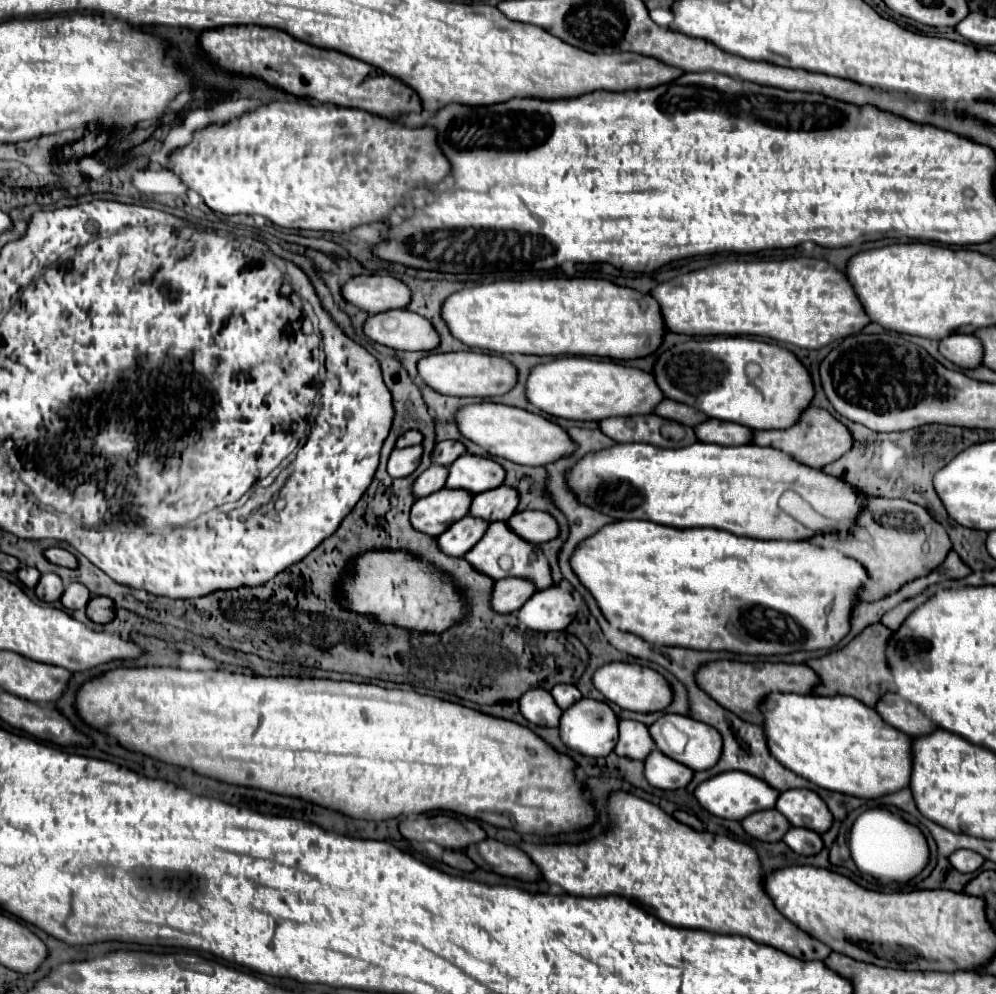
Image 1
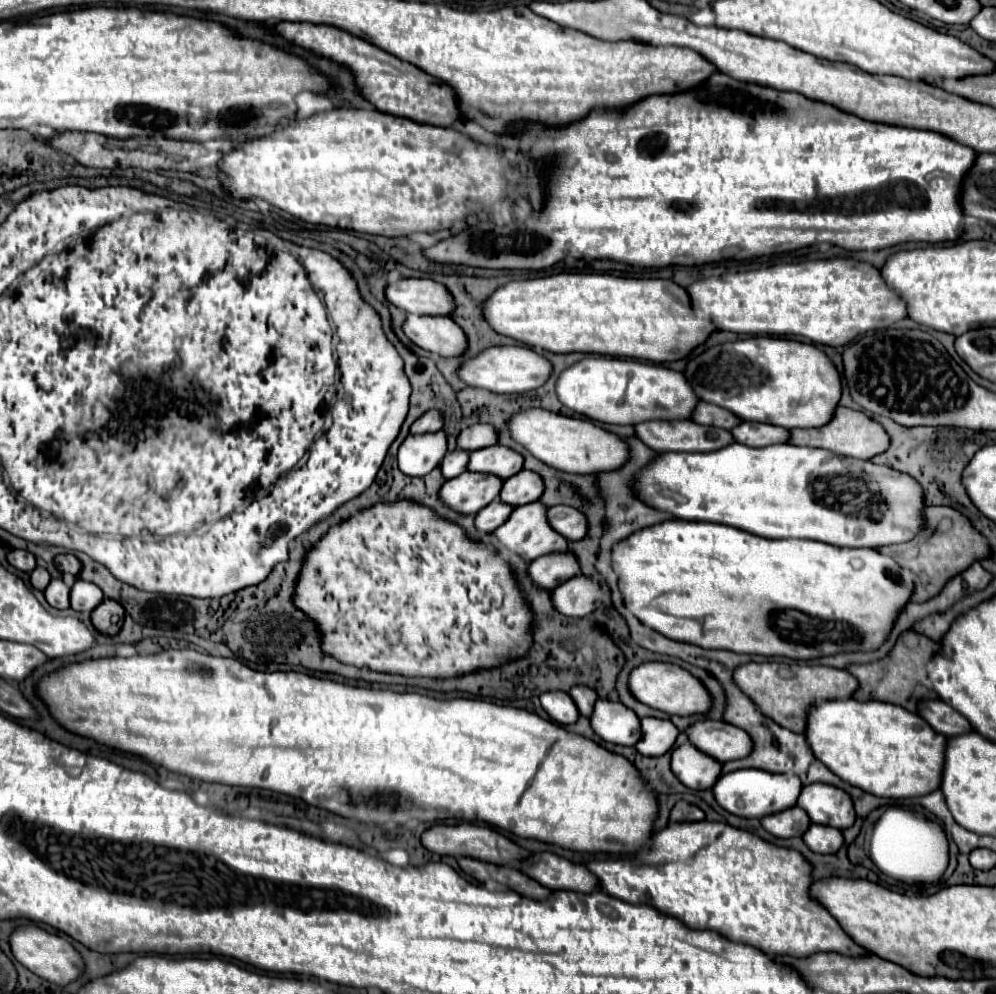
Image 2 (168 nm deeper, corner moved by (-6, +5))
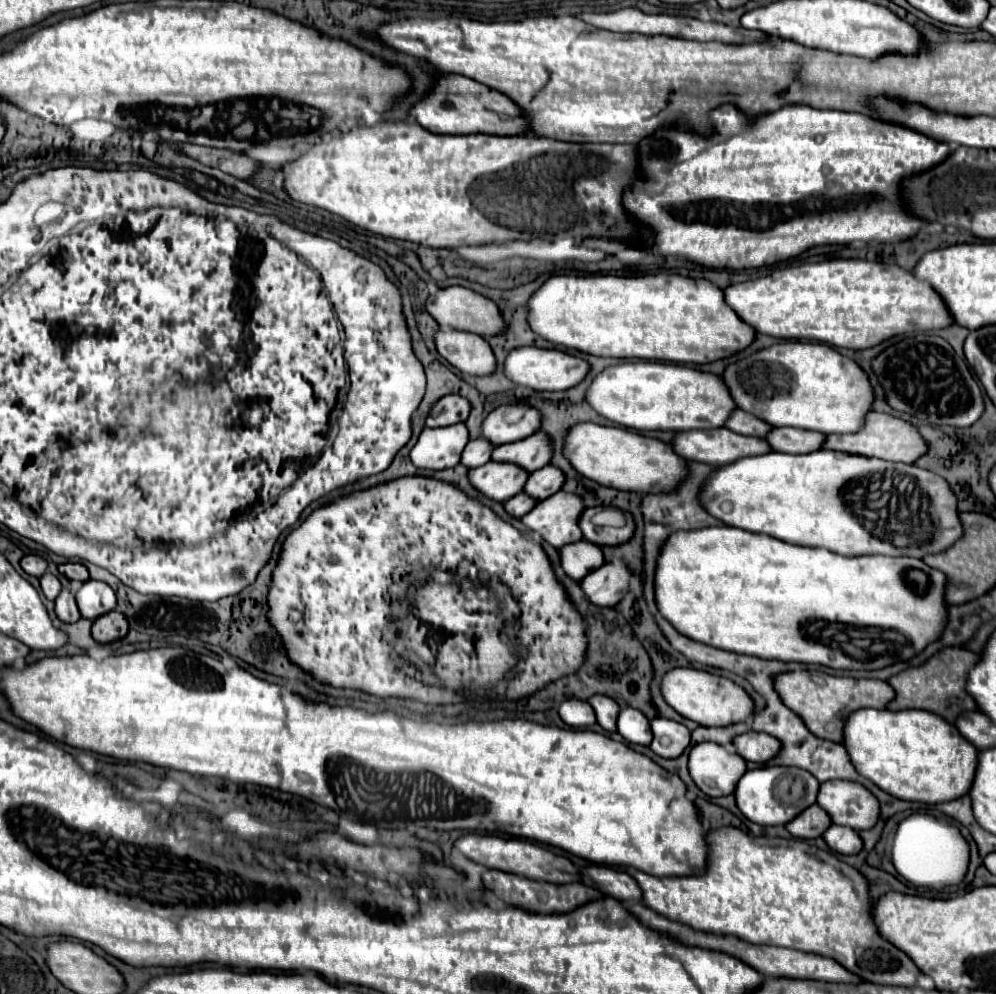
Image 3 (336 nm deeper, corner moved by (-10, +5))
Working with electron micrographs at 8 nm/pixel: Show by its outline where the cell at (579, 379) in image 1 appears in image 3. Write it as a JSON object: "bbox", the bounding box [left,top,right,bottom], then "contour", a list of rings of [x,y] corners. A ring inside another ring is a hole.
{"bbox":[586,362,736,430],"contour":[[[622,362],[610,366],[596,376],[586,396],[598,414],[634,430],[712,430],[722,428],[736,410],[736,402],[720,376],[664,362]]]}

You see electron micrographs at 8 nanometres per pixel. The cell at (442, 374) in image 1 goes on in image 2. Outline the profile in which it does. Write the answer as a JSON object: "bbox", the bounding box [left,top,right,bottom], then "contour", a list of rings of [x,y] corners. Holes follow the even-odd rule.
{"bbox":[456,346,550,394],"contour":[[[492,346],[482,350],[478,356],[464,360],[456,368],[456,376],[472,388],[482,388],[496,394],[522,394],[540,388],[548,380],[550,362],[526,346]]]}

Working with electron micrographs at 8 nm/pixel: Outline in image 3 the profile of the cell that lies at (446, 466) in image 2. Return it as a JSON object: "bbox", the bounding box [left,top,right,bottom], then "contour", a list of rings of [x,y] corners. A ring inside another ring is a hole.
{"bbox":[462,438,494,468],"contour":[[[476,438],[476,440],[470,440],[462,452],[462,462],[464,466],[468,468],[478,468],[486,462],[490,462],[490,456],[492,456],[492,450],[494,450],[494,444],[490,444],[486,438]]]}

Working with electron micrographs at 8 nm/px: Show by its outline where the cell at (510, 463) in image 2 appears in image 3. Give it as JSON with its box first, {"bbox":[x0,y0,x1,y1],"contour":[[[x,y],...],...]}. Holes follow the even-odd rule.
{"bbox":[492,432,554,472],"contour":[[[536,432],[520,442],[496,446],[492,452],[492,460],[514,462],[514,464],[522,466],[524,470],[534,472],[534,470],[540,470],[546,464],[550,464],[552,454],[554,454],[554,448],[552,448],[552,440],[548,438],[548,434]]]}

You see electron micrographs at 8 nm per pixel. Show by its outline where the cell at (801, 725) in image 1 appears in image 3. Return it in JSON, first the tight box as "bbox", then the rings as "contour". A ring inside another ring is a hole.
{"bbox":[844,710,978,804],"contour":[[[856,710],[846,720],[844,744],[856,770],[894,798],[910,802],[940,804],[966,796],[978,766],[976,746],[954,724],[926,710]]]}

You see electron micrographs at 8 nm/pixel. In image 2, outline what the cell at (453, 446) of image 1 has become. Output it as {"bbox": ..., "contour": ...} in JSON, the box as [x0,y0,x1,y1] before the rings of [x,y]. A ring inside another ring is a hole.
{"bbox":[456,424,496,452],"contour":[[[476,424],[476,426],[464,428],[456,438],[456,446],[466,452],[488,448],[494,444],[496,444],[496,430],[488,424]]]}

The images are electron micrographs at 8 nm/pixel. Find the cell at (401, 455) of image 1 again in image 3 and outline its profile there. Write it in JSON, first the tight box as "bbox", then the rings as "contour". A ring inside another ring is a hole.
{"bbox":[410,424,468,470],"contour":[[[466,424],[444,428],[424,428],[410,452],[414,466],[424,470],[444,470],[460,464],[464,446],[468,444]]]}

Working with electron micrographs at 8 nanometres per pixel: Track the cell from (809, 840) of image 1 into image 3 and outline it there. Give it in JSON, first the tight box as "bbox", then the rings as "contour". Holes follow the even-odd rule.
{"bbox":[824,826,864,854],"contour":[[[830,826],[824,834],[824,840],[828,842],[828,846],[838,852],[838,854],[858,854],[864,846],[860,834],[852,828],[844,828],[844,826]]]}

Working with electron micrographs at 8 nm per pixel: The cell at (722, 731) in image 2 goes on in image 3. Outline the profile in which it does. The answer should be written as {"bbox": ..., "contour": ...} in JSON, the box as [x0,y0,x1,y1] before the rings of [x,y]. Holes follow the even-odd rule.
{"bbox":[734,732,782,764],"contour":[[[766,732],[742,734],[734,738],[734,746],[742,758],[746,758],[748,762],[756,762],[756,764],[768,764],[770,758],[776,758],[782,748],[778,738]]]}

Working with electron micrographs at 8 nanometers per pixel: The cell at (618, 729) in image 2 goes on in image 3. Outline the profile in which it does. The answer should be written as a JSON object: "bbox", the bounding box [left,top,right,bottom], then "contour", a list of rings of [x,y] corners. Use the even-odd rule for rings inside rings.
{"bbox":[618,708,652,746],"contour":[[[622,708],[618,716],[618,732],[630,742],[630,744],[642,744],[650,746],[652,742],[652,730],[648,718],[638,712],[636,708]]]}

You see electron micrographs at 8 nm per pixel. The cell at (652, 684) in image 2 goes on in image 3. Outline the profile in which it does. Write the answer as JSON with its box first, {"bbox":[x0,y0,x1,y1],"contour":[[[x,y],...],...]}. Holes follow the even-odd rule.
{"bbox":[662,668,754,726],"contour":[[[674,668],[662,680],[662,694],[666,702],[684,718],[702,726],[730,726],[754,716],[754,700],[750,694],[728,678],[696,668]]]}

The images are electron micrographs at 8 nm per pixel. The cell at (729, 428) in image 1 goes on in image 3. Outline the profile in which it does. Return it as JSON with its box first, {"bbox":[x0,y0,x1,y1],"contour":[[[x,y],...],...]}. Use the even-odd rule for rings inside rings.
{"bbox":[766,428,826,454],"contour":[[[776,428],[774,432],[770,432],[766,440],[778,452],[808,454],[822,448],[822,444],[826,442],[826,434],[800,430],[800,428]]]}

